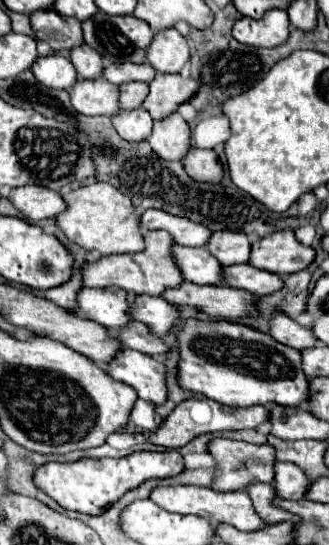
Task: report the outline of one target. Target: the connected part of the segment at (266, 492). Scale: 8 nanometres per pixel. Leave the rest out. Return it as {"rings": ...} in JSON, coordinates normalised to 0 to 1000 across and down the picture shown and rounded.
{"rings":[[[766,886],[754,897],[754,908],[766,912],[766,923],[778,930],[778,941],[809,956],[809,960],[857,960],[857,956],[888,956],[900,960],[900,945],[851,934],[851,930],[833,930],[827,916],[839,916],[839,901],[827,890],[815,886]]]}

